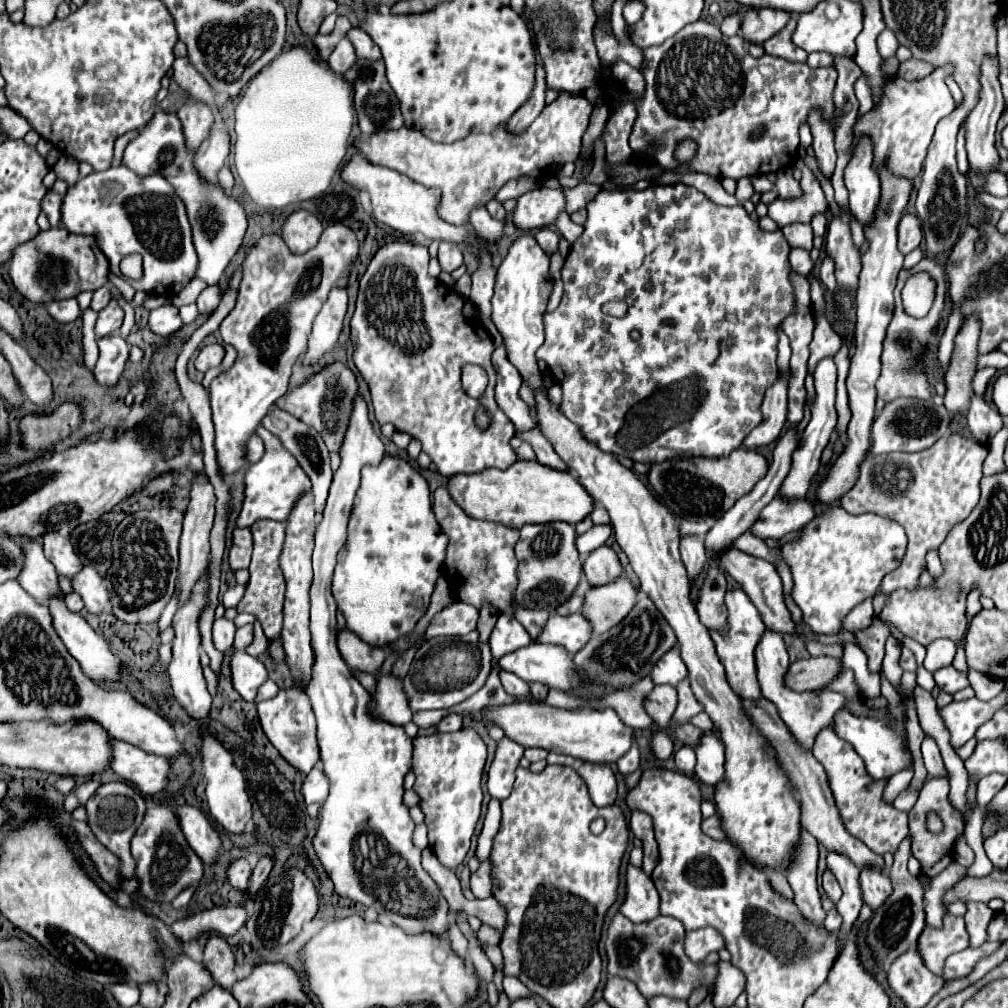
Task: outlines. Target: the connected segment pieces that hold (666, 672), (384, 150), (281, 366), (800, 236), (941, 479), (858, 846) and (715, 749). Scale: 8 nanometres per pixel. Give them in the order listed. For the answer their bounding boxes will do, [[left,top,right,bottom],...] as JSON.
[[652,648,688,686],[354,92,592,226],[210,224,358,474],[782,224,812,250],[840,436,988,594],[742,696,884,868],[694,730,724,786]]

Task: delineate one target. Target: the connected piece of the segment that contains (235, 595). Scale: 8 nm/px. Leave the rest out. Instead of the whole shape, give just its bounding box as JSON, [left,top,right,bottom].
[222,584,246,608]

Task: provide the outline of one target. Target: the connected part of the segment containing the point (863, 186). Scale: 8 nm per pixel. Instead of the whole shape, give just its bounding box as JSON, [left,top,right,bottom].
[844,138,880,228]

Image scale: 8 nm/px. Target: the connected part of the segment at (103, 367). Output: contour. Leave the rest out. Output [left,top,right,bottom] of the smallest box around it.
[93,334,128,384]

